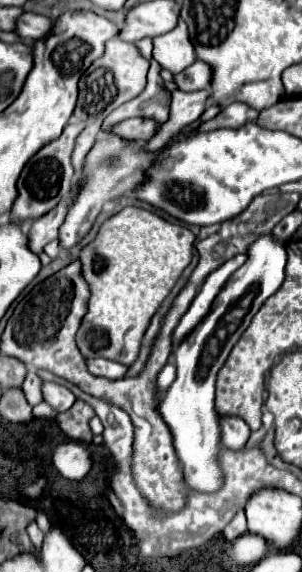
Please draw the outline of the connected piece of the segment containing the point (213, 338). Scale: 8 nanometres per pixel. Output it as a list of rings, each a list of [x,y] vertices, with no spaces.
[[[265,233],[249,245],[245,265],[241,265],[223,285],[223,289],[213,301],[209,315],[175,349],[177,377],[159,401],[157,411],[173,435],[177,459],[181,463],[185,481],[193,491],[215,493],[225,481],[219,465],[221,427],[215,411],[215,377],[217,371],[223,367],[229,351],[251,323],[253,315],[261,309],[265,299],[281,287],[283,279],[285,243],[277,241],[273,233]]]

